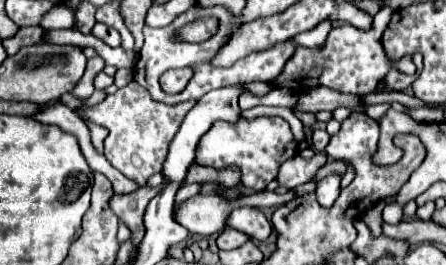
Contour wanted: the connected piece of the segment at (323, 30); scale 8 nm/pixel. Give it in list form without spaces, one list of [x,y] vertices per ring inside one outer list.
[[[321,22],[321,26],[317,26],[317,28],[309,30],[309,32],[297,34],[295,38],[291,38],[291,42],[297,44],[297,46],[309,46],[309,48],[321,46],[325,42],[325,38],[327,38],[327,34],[329,34],[331,28],[333,28],[331,22]]]

